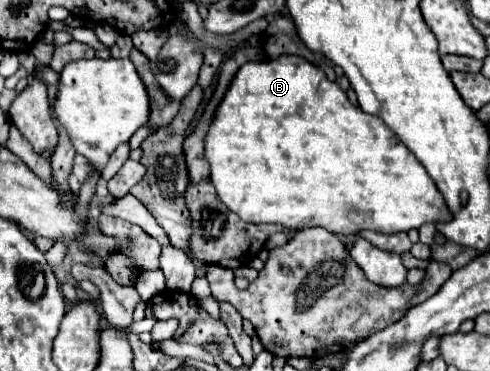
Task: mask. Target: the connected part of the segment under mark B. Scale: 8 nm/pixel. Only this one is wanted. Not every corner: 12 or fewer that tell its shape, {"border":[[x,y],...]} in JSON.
{"border":[[295,55],[237,71],[209,127],[247,223],[451,219],[379,117]]}

